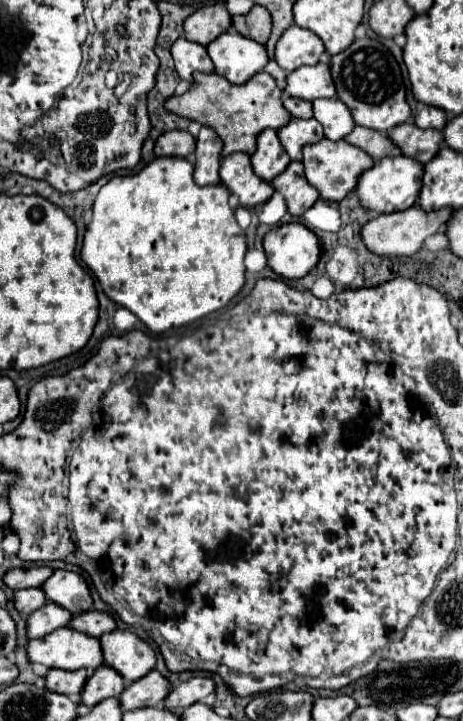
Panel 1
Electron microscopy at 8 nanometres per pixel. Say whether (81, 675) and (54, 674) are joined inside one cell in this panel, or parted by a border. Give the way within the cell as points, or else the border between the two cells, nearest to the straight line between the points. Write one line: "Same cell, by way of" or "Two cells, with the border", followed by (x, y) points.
Same cell, by way of (68, 678)

